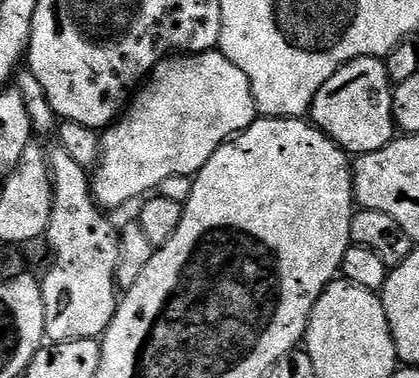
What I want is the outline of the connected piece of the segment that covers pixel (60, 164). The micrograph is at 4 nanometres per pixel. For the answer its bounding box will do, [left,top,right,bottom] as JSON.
[41,148,119,344]

